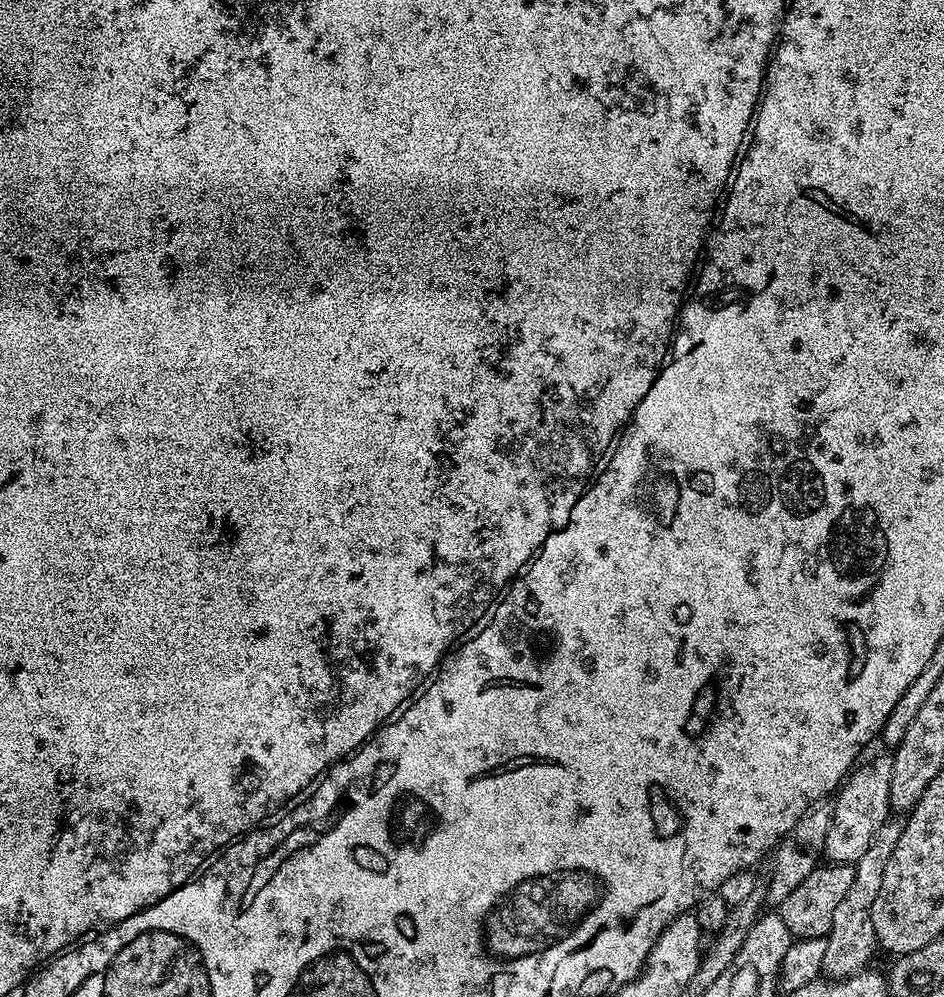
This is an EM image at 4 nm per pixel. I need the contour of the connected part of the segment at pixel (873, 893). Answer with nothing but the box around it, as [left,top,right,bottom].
[822,818,903,981]

